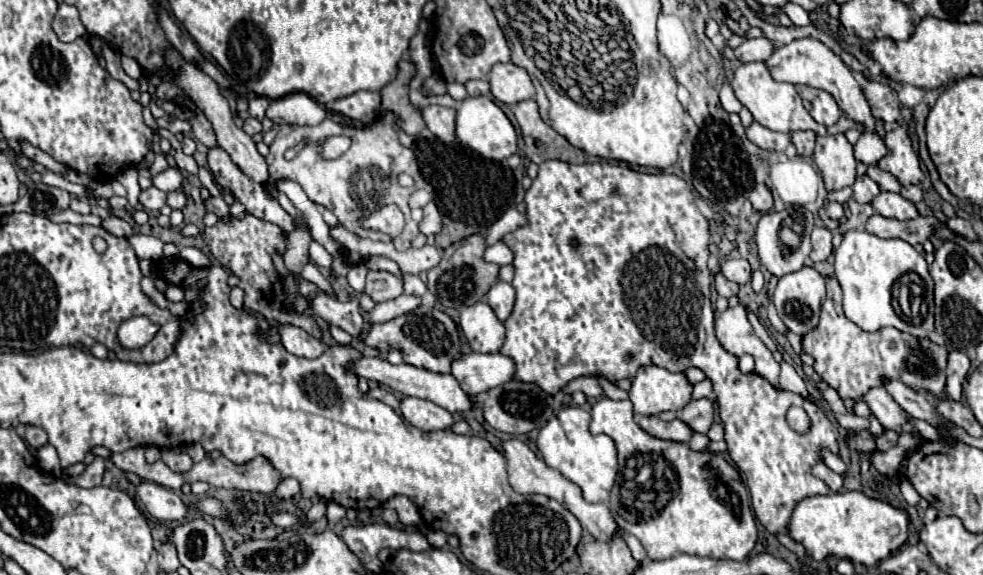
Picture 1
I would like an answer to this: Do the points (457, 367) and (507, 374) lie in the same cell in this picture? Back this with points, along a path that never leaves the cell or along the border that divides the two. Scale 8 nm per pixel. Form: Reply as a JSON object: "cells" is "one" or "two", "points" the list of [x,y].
{"cells":"one","points":[[470,363]]}

